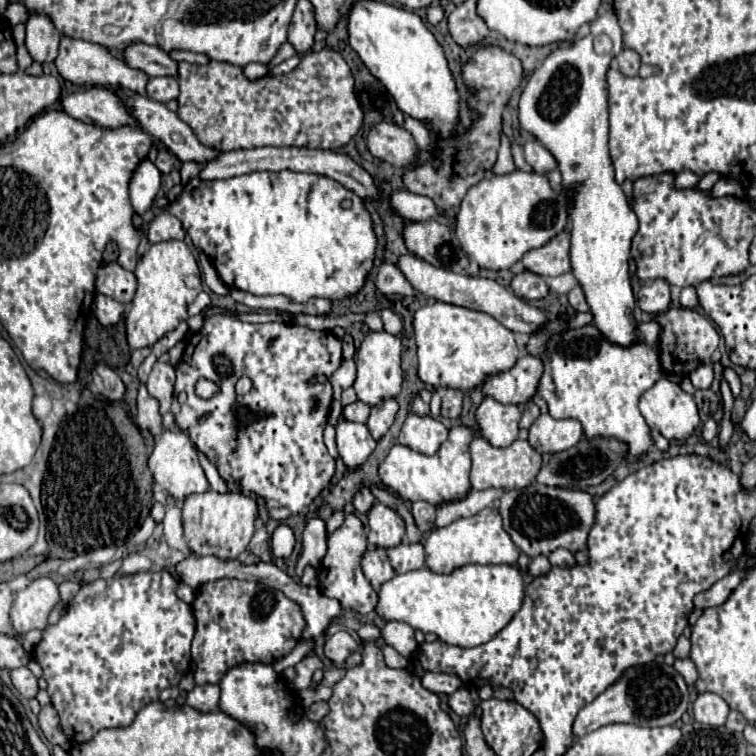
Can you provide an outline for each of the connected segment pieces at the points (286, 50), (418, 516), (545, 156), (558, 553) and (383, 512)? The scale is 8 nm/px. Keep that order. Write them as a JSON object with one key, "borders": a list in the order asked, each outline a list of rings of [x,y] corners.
{"borders":[[[[288,42],[284,43],[281,47],[280,50],[276,53],[276,56],[268,63],[269,69],[272,69],[274,66],[280,64],[284,60],[294,56],[296,54],[296,51],[292,47],[291,44]]],[[[414,502],[412,504],[412,514],[416,520],[416,526],[420,532],[430,532],[434,528],[434,516],[436,516],[436,508],[428,502]]],[[[538,140],[526,142],[526,146],[524,146],[524,156],[526,156],[526,162],[534,168],[534,172],[548,174],[550,170],[556,168],[556,158],[554,158]]],[[[564,548],[554,550],[548,558],[550,558],[550,564],[552,564],[552,566],[560,566],[560,568],[572,568],[572,566],[576,566],[574,554],[568,552],[568,550],[564,550]]],[[[376,502],[368,512],[368,544],[376,548],[394,548],[404,540],[404,520],[388,506]]]]}

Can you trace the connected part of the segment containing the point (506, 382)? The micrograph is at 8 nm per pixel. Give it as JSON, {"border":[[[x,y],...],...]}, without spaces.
{"border":[[[522,354],[514,368],[508,372],[490,376],[482,384],[484,396],[492,396],[502,404],[528,404],[538,392],[538,380],[542,376],[542,360],[538,356]]]}

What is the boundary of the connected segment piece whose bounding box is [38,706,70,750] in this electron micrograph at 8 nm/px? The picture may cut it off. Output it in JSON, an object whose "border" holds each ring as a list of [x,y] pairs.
{"border":[[[44,706],[44,708],[42,708],[42,712],[38,714],[38,722],[40,722],[40,728],[42,728],[42,732],[44,732],[44,736],[48,738],[50,744],[58,744],[58,746],[62,746],[64,750],[70,748],[70,740],[68,740],[66,734],[62,732],[58,712],[56,712],[52,706]]]}

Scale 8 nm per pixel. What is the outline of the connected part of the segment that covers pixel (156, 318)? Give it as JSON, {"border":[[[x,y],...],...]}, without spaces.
{"border":[[[180,240],[152,244],[150,250],[138,260],[134,274],[138,280],[138,290],[132,310],[126,316],[126,332],[132,348],[146,348],[160,340],[166,332],[174,330],[182,320],[188,320],[186,308],[202,290],[202,280],[194,254]]]}

